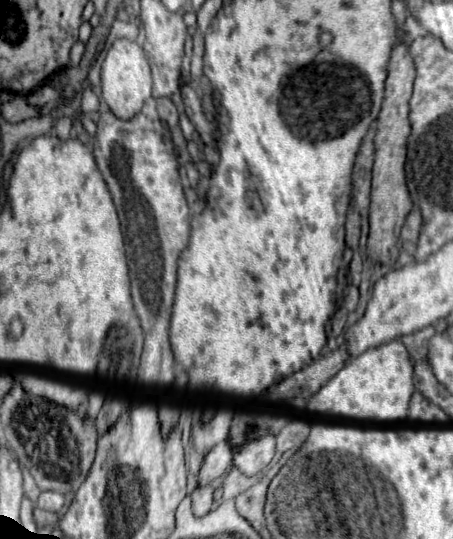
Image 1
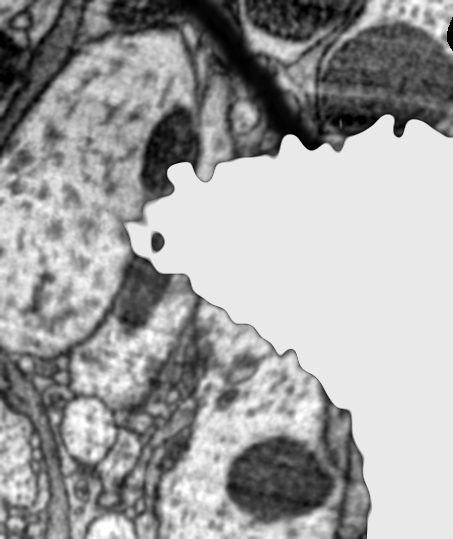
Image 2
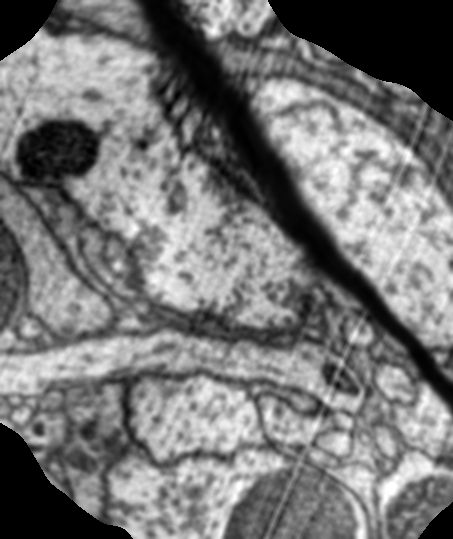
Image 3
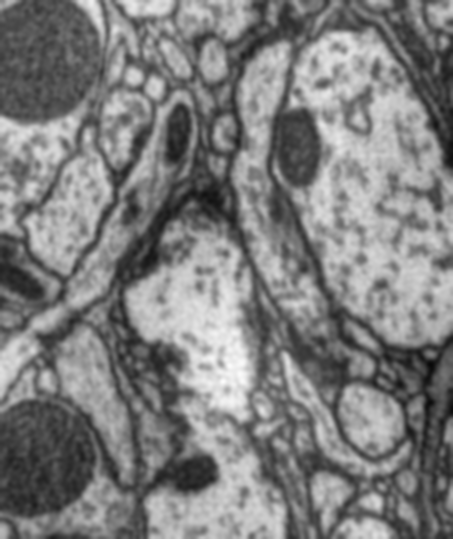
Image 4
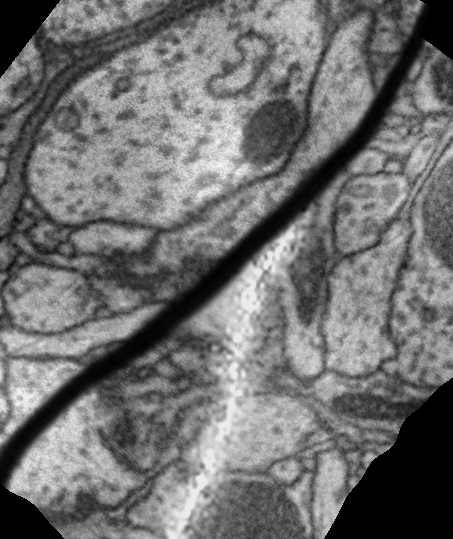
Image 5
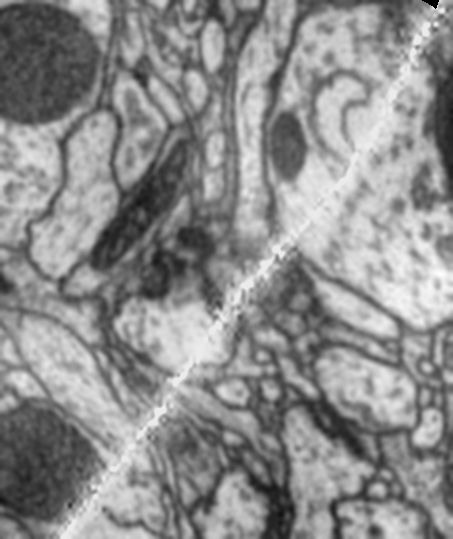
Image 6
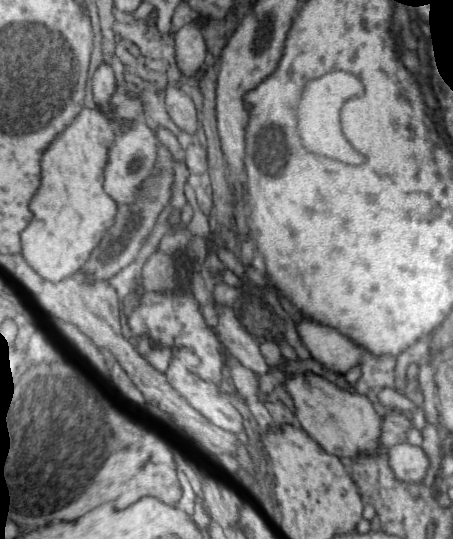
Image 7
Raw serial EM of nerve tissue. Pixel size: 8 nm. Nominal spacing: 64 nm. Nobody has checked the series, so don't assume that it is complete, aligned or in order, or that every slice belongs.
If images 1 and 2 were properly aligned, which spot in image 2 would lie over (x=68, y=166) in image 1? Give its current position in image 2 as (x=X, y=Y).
(x=38, y=334)

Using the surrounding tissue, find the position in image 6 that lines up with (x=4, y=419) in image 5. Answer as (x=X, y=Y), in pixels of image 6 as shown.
(x=332, y=521)

